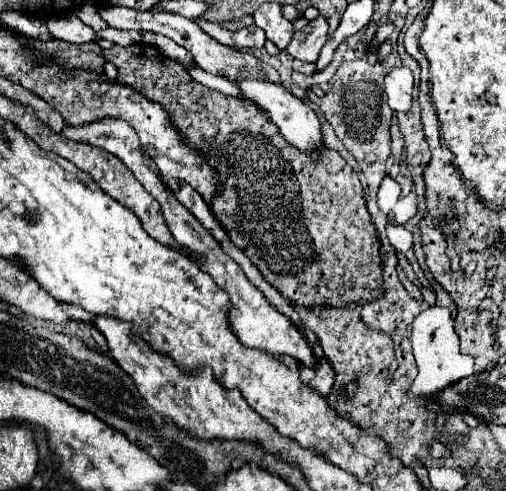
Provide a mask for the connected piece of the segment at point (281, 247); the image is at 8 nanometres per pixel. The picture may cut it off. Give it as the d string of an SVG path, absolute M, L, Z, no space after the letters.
M19 36L19 40L33 44L35 54L39 58L57 58L67 70L89 70L103 72L105 60L117 66L117 82L127 84L139 92L143 92L149 100L161 104L169 114L173 124L179 128L183 140L189 146L195 146L203 152L207 162L217 170L219 176L219 196L213 200L215 218L221 222L231 242L261 270L265 280L275 286L289 302L301 304L307 308L313 306L347 306L347 304L367 304L381 296L381 254L379 240L371 222L371 216L365 206L365 194L361 182L353 168L329 148L317 148L319 158L313 160L309 154L299 152L299 148L287 144L283 140L279 128L249 100L239 100L233 96L225 96L217 90L211 90L203 84L191 80L187 70L177 62L169 60L159 48L149 44L131 44L119 46L115 44L111 50L103 50L99 44L93 44L91 50L87 46L75 46L61 40L33 40L27 36Z

